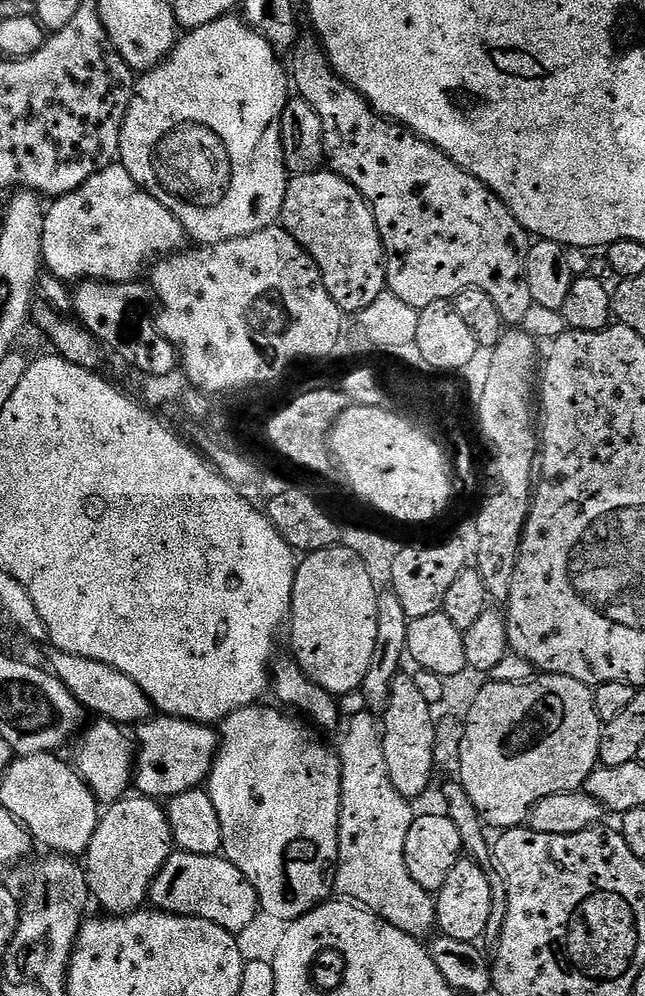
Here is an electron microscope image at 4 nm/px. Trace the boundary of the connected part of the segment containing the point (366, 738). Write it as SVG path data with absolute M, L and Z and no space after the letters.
M368 712L345 715L337 725L338 746L336 753L340 762L342 786L340 787L339 854L334 866L332 886L335 893L350 899L384 921L397 926L398 930L417 938L429 935L436 925L436 904L431 893L422 890L418 882L406 870L405 840L416 814L413 805L398 794L387 773L383 737L376 719Z

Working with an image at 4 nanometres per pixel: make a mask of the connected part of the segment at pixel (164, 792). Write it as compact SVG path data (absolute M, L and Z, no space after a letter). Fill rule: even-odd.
M160 714L145 720L135 732L134 788L139 795L164 802L207 781L218 747L215 727Z

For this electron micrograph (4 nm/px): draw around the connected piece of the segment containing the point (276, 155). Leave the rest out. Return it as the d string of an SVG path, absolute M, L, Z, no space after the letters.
M229 14L210 22L201 28L193 28L185 31L177 39L172 51L164 57L162 63L143 73L135 81L132 89L132 101L128 103L128 113L124 119L124 125L120 128L120 150L118 153L119 163L134 178L136 185L146 194L150 194L166 210L178 218L178 222L184 227L189 237L196 239L195 243L200 246L211 246L218 242L226 242L234 238L246 238L246 234L258 234L262 230L273 227L280 219L282 202L286 198L286 190L290 173L284 161L282 150L282 138L280 137L280 119L282 110L288 105L290 99L290 76L286 71L286 64L280 60L275 48L262 38L250 25L245 24L239 15Z

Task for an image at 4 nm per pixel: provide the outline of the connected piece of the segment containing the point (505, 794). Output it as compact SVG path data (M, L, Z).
M540 674L531 680L521 684L501 684L488 682L488 685L477 694L468 708L468 718L464 723L464 737L461 744L461 764L458 771L458 783L464 787L466 794L470 794L470 802L478 810L480 819L489 829L503 830L505 828L518 828L527 821L528 811L532 809L542 798L550 798L550 794L562 794L563 792L579 792L584 787L586 778L600 764L600 733L602 721L596 712L596 697L593 689L587 684L578 682L569 676L555 674Z

